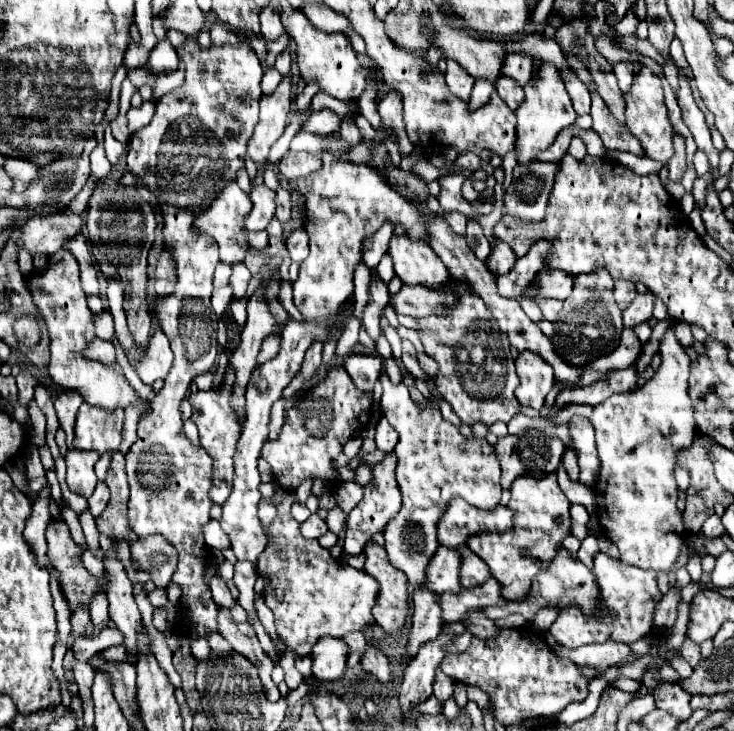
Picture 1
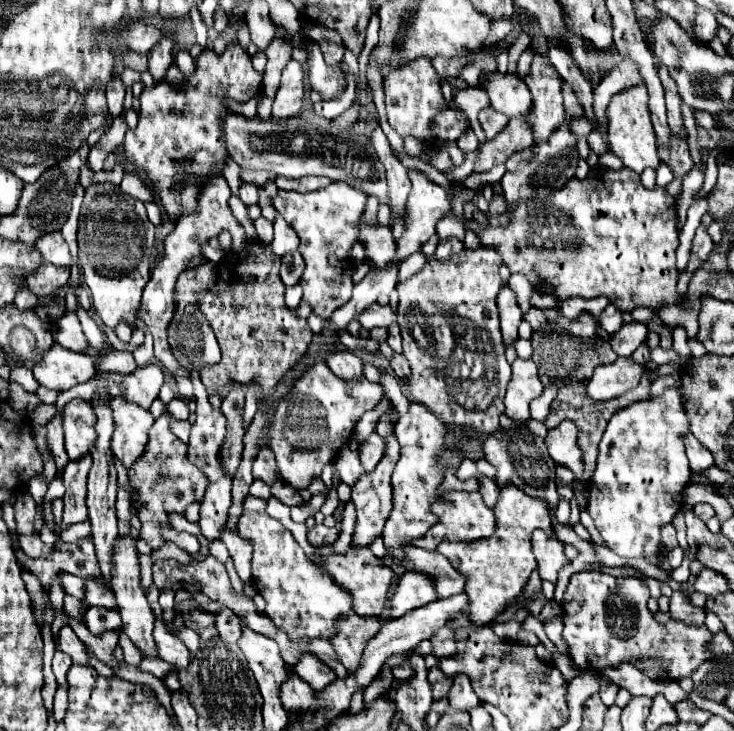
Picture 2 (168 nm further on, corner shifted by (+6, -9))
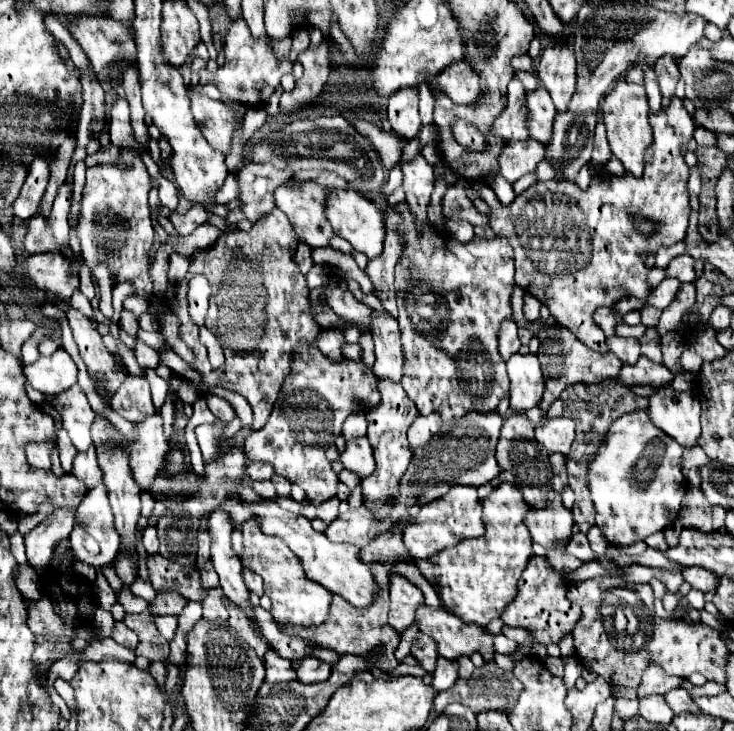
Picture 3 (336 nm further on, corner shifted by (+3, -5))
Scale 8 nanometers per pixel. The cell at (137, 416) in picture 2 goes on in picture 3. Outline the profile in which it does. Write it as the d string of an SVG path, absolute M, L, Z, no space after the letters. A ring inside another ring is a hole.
M158 413L146 417L146 421L142 423L136 423L136 431L138 439L134 443L128 443L130 467L134 481L138 481L140 487L148 489L166 465L170 443L164 435L162 417Z

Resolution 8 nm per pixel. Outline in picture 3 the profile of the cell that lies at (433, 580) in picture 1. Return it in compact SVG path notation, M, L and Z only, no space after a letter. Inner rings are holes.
M392 575L390 577L390 613L388 625L398 633L406 631L414 623L414 609L424 603L424 595L418 587L414 587L406 577Z

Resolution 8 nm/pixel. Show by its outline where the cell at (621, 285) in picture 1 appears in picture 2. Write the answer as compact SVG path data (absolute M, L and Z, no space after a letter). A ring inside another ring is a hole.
M609 303L605 307L605 311L599 317L599 325L611 335L615 333L615 329L619 329L619 325L623 325L623 317L621 317L621 309L615 303Z

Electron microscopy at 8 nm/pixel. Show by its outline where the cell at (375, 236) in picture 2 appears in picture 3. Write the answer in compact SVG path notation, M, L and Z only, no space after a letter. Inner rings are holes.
M330 189L330 193L326 193L326 219L330 221L334 235L346 239L354 247L354 251L364 253L368 259L374 259L378 257L378 253L382 253L382 243L386 237L384 215L362 193L354 189Z

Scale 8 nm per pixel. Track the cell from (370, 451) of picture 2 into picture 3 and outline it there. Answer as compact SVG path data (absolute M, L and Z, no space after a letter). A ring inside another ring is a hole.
M362 437L362 439L350 439L346 443L346 449L342 451L340 461L342 461L344 469L356 473L360 479L372 475L374 469L376 469L374 457L372 457L372 447L366 441L366 437Z

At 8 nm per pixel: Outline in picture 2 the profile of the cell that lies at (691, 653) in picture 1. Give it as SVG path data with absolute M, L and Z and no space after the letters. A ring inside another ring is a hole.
M579 571L571 577L567 591L563 595L561 607L563 607L563 639L567 643L567 651L575 665L581 671L597 671L603 667L615 667L621 661L629 661L641 669L643 661L655 659L657 671L661 671L661 677L667 679L681 679L689 677L689 673L695 671L695 667L713 655L707 653L705 645L711 641L711 633L707 627L691 627L685 623L653 623L653 613L647 609L649 599L649 587L637 579L637 577L611 577L599 571Z

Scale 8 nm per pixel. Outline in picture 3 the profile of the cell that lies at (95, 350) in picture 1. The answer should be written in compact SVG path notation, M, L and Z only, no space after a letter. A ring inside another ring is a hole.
M64 349L50 357L38 357L34 363L24 365L26 381L44 395L56 395L76 383L78 369Z

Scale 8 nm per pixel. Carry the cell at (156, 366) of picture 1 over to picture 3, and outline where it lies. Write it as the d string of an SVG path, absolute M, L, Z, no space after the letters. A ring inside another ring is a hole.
M128 375L122 385L122 395L120 389L112 395L110 407L122 415L126 421L144 421L148 415L152 415L156 409L150 399L150 387L144 377L132 377Z

